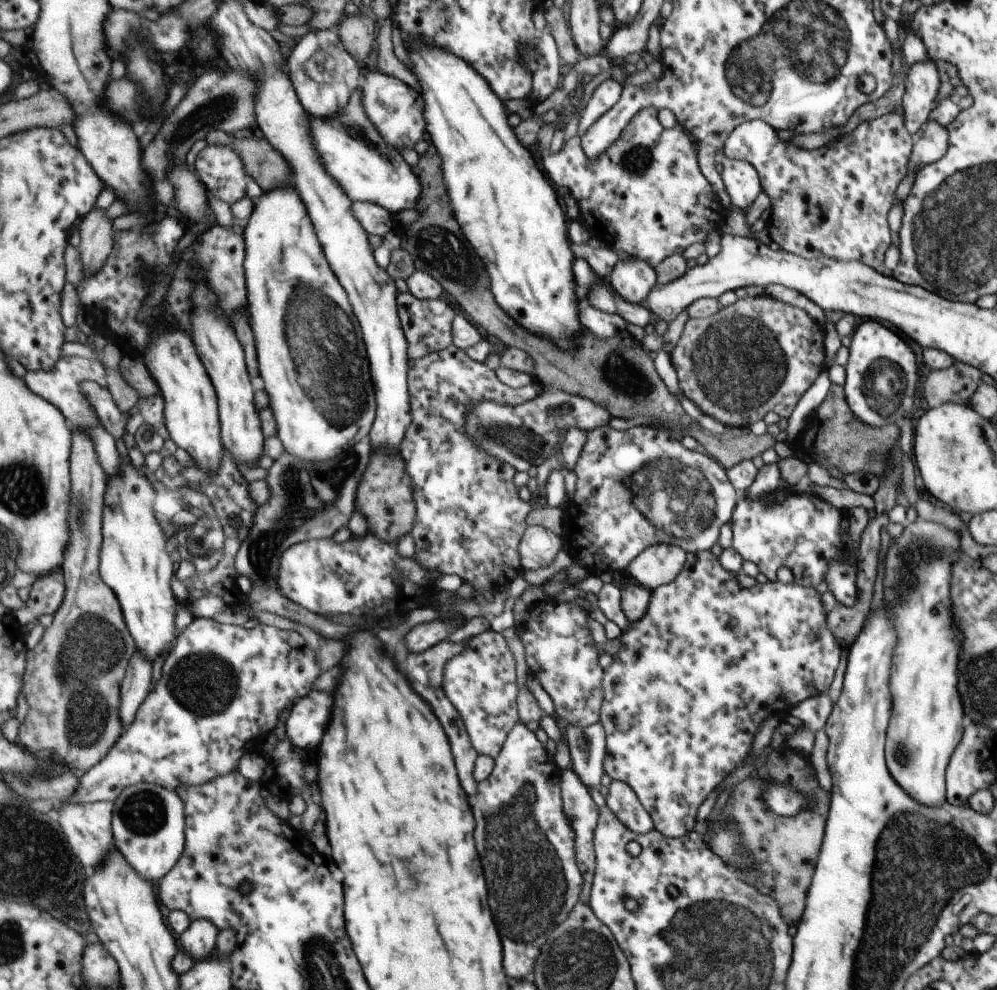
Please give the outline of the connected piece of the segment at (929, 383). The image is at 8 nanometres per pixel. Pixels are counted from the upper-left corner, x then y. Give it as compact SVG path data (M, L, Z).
M953 362L947 370L929 372L923 384L923 396L929 408L941 404L965 404L981 386L981 372L965 362Z

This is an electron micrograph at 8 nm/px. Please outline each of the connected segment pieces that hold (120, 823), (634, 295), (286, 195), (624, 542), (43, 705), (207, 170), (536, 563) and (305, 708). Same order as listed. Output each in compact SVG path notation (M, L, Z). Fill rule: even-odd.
M159 784L129 786L115 804L115 844L153 884L159 884L183 858L187 848L187 806L177 790Z
M639 258L619 260L613 266L607 282L625 302L641 306L643 298L647 298L653 290L653 284L657 284L657 270Z
M275 188L271 192L265 192L259 200L259 204L255 206L253 216L249 218L249 226L245 230L245 238L247 238L247 260L245 260L245 270L247 270L247 280L249 280L249 316L251 316L251 326L255 330L255 338L257 338L257 350L259 350L259 362L261 362L261 378L265 382L265 390L271 396L271 408L275 410L275 418L279 424L279 438L285 444L285 450L297 458L309 460L309 462L327 462L333 460L335 456L347 452L349 448L353 448L355 444L359 444L363 438L367 438L367 434L371 432L371 422L375 420L373 410L377 410L377 400L373 400L373 388L371 388L371 380L369 380L369 372L367 372L367 362L361 362L365 356L365 350L361 342L363 332L361 332L361 324L357 322L355 312L351 312L353 308L349 308L349 292L343 288L341 280L337 278L337 272L333 270L331 262L327 262L327 256L323 252L323 246L317 238L317 232L313 228L313 222L309 218L307 206L303 202L303 198L299 196L299 192L295 188Z
M601 426L593 432L585 432L587 440L573 468L577 476L575 496L563 506L561 536L567 544L565 552L571 562L581 562L589 576L599 576L601 572L625 572L645 548L657 544L679 546L685 554L709 552L719 540L721 528L729 524L737 506L737 490L729 482L727 470L723 470L711 456L683 448L667 432L667 428L655 426L635 426L627 432Z
M85 432L73 434L73 498L71 498L71 532L73 540L67 550L67 558L63 564L67 576L67 596L61 610L55 614L55 622L49 630L45 630L41 642L29 650L29 666L25 674L25 694L29 698L29 716L21 724L19 744L31 754L51 754L59 762L67 764L79 776L89 774L91 768L101 764L109 752L123 738L125 722L121 716L121 686L127 678L129 664L137 652L137 640L129 632L129 624L125 622L125 612L117 592L105 582L101 576L101 548L105 544L103 524L105 524L105 496L109 490L109 474L105 472L97 442Z
M207 146L195 160L195 172L207 184L209 192L223 202L235 206L235 202L245 198L249 174L245 168L245 160L235 148Z
M529 526L529 532L525 532L525 540L519 542L519 558L525 572L535 572L541 568L547 568L551 562L555 562L559 554L561 542L543 526Z
M311 692L293 704L291 716L285 722L287 738L303 750L313 750L321 744L325 728L331 720L333 696L325 692Z

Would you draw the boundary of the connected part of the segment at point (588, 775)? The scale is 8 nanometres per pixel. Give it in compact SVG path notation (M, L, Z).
M571 724L565 728L565 742L569 744L573 772L587 788L599 790L599 778L605 774L605 730L601 724L593 724L587 728Z

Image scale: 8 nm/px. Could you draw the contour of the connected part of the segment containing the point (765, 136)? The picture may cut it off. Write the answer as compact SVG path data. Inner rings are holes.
M893 112L857 126L849 136L803 152L781 142L777 130L763 120L737 126L725 140L723 154L729 160L749 162L761 178L761 190L769 196L773 214L767 222L771 240L789 254L807 260L831 258L839 262L863 262L877 268L883 252L893 242L887 232L895 190L905 176L911 136L903 116Z

